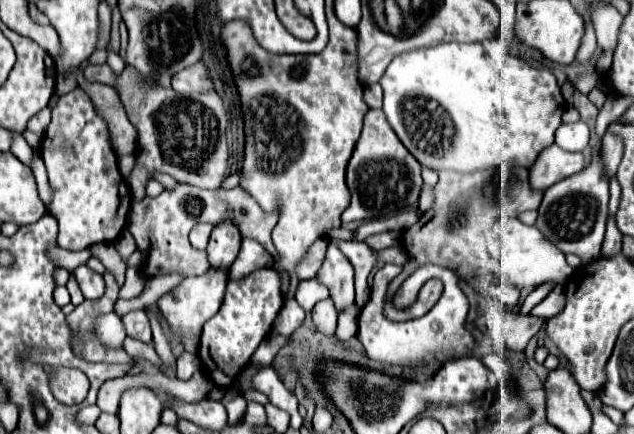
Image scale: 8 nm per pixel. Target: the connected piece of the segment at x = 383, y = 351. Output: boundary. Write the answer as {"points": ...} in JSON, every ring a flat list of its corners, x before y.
{"points":[[384,265,382,269,378,269,378,273,374,275,374,283,370,287,370,299,366,301,366,305,360,311,358,317,358,331,356,331,356,339,364,345,366,353,376,359,376,361,384,361,390,365,420,365,420,363,430,363,434,359,444,359,448,355,464,355,474,347,474,337,464,329,464,321,466,321,466,313,468,313,468,299,462,293,460,285,458,285,458,275,446,267,440,265,420,265,414,275,410,275,410,279,418,279,424,277,422,281,428,281,432,277,442,279,444,283,444,293,438,299,438,303,420,319,412,319,412,321,404,321,404,323,394,323,388,321,382,313,382,299,386,299,386,287,388,283,402,273,400,265]]}

